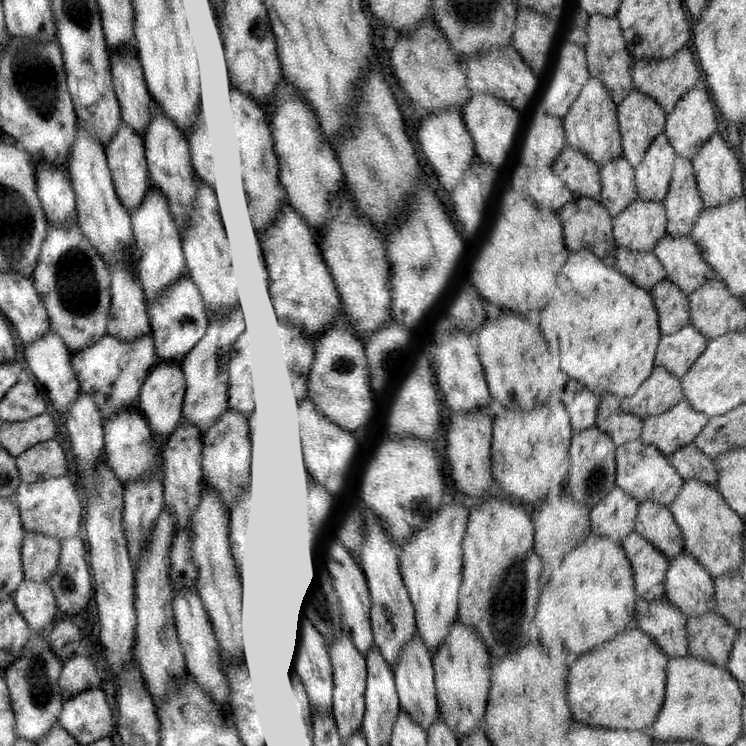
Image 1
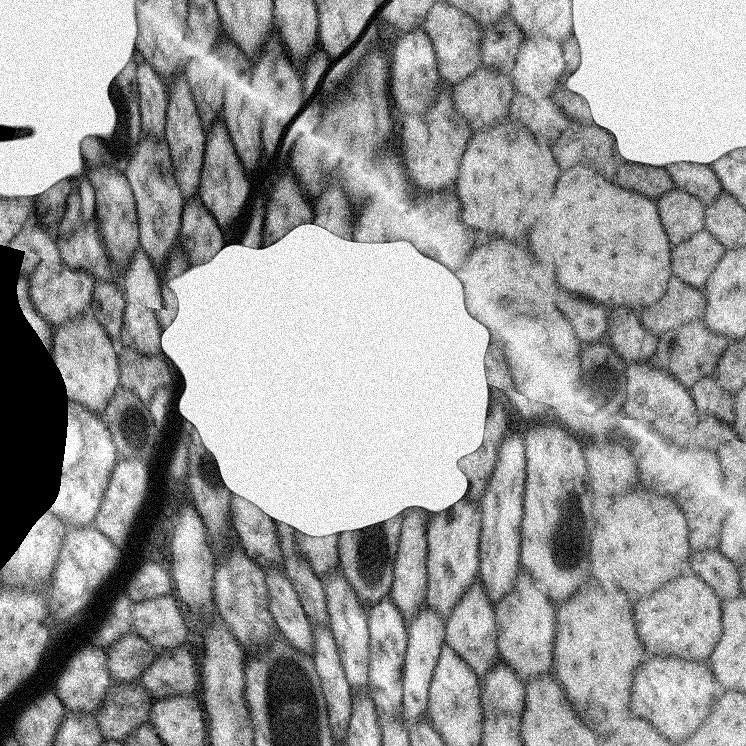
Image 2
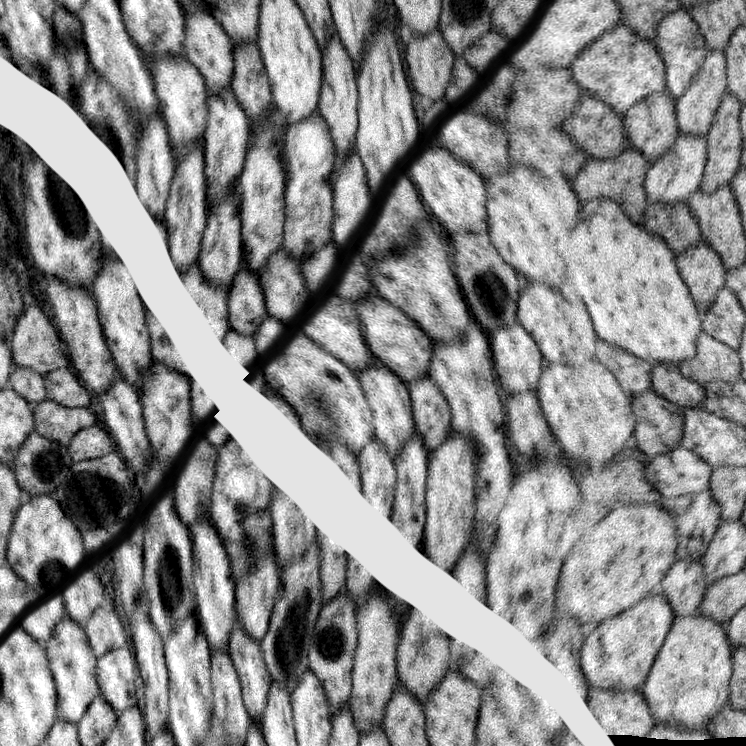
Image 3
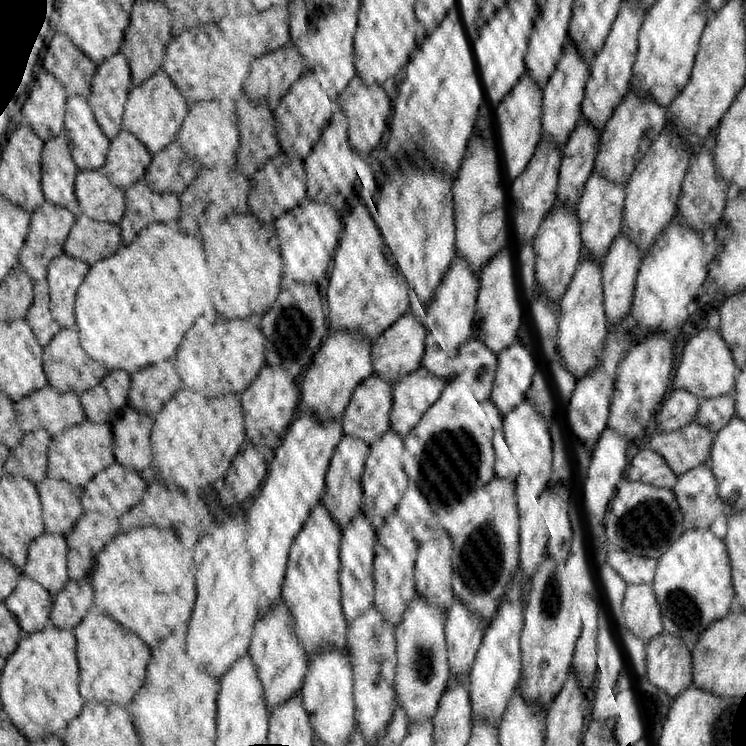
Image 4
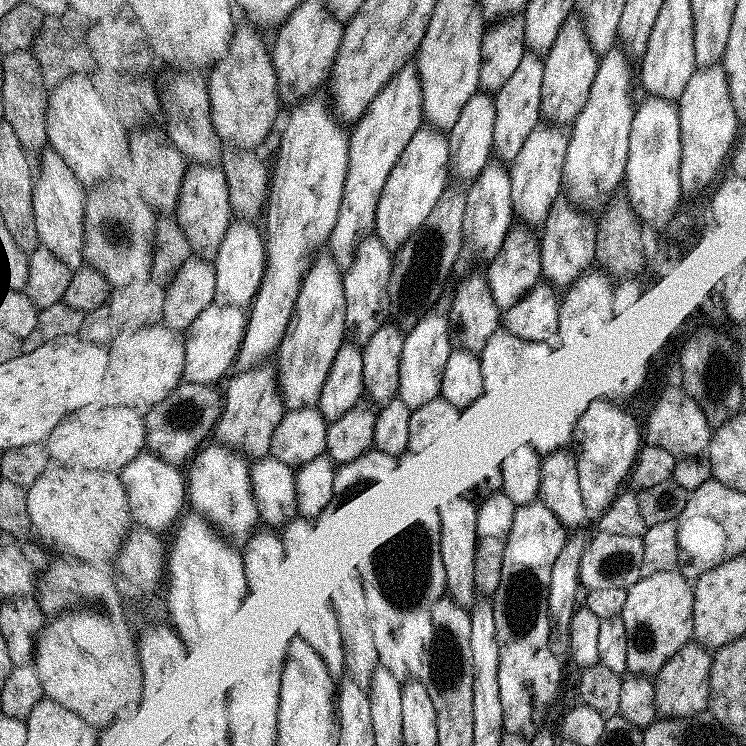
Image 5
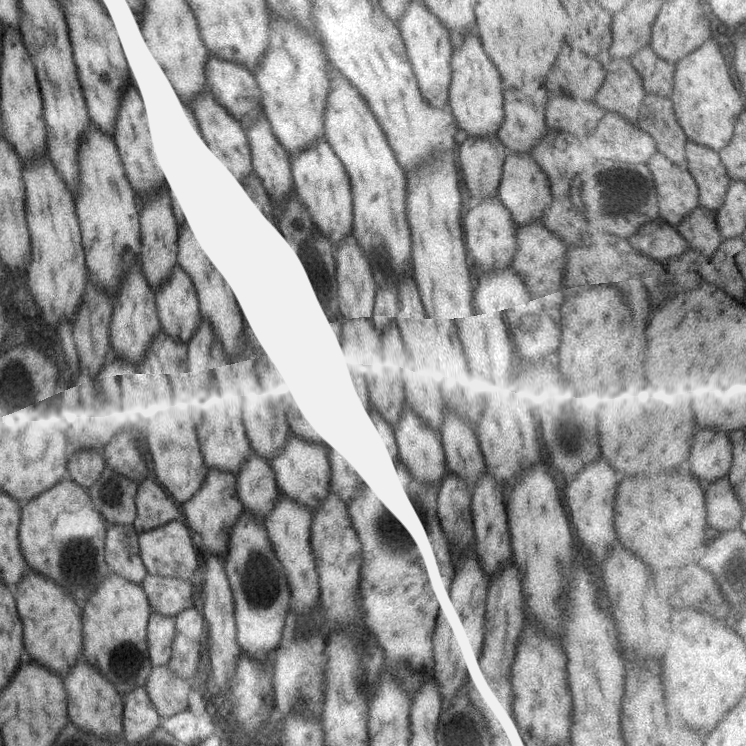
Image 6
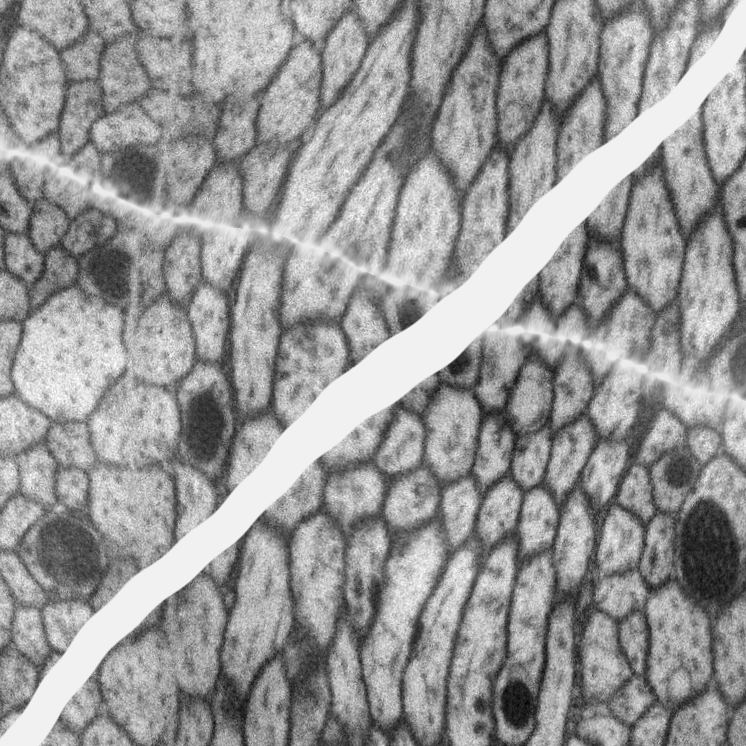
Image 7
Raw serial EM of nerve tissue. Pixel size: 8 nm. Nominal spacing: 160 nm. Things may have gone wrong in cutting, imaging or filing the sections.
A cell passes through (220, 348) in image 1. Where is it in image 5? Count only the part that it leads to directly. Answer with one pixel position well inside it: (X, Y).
(458, 534)

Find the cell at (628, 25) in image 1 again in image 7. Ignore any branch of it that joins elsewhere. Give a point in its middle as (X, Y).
(29, 86)

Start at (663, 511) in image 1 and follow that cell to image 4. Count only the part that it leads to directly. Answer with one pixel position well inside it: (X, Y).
(60, 506)

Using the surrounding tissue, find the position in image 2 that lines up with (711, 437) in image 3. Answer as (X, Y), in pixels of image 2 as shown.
(655, 413)

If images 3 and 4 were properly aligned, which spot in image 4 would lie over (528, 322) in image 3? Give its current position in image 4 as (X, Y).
(264, 340)

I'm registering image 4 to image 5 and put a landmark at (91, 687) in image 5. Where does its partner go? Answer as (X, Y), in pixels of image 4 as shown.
(145, 621)

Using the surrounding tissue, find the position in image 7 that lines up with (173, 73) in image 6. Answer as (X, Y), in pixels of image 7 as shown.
(586, 34)

